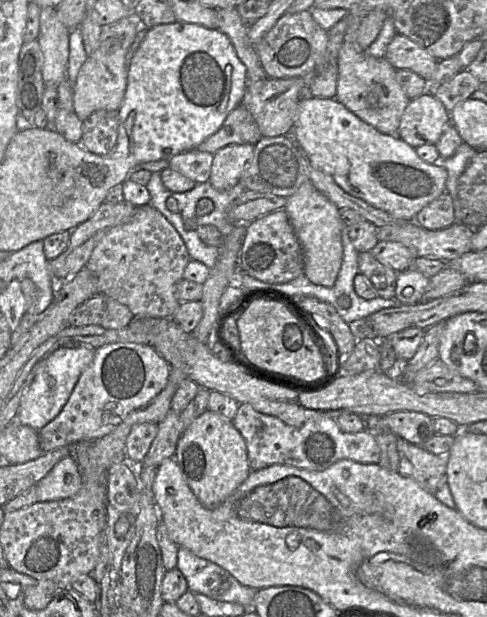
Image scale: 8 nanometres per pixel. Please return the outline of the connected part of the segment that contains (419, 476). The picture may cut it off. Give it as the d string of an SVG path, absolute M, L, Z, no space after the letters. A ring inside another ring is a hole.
M403 438L397 439L400 457L398 472L412 478L431 494L447 483L447 454L435 455L422 446L409 443Z

